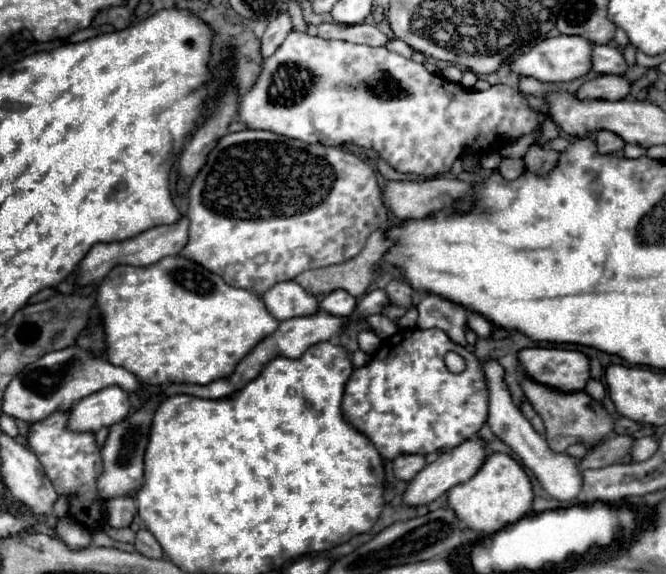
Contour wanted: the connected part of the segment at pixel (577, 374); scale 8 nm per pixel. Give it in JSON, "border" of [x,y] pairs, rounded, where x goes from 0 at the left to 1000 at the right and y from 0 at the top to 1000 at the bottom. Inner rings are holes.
{"border":[[[794,605],[779,611],[779,632],[803,664],[845,681],[875,681],[884,664],[884,625],[872,611]]]}

